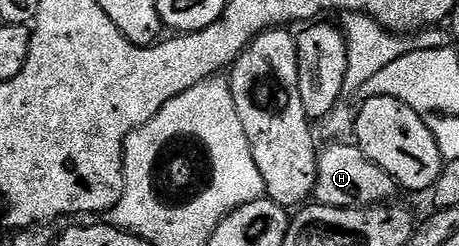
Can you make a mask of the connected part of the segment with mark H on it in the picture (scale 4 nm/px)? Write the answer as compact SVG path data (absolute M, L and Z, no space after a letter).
M333 141L319 151L316 159L316 189L314 198L321 206L350 208L378 206L387 203L398 193L396 181L378 164L374 164L355 144Z

